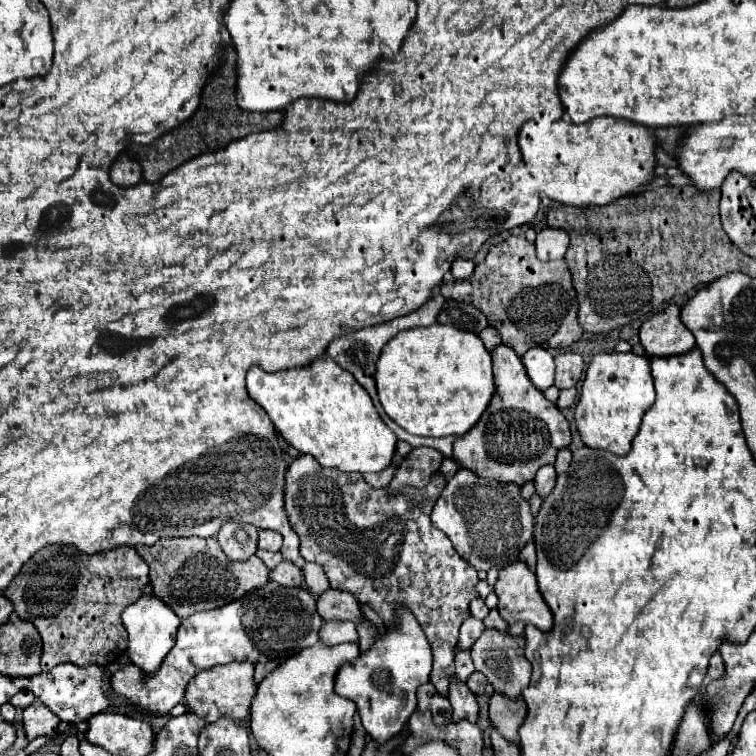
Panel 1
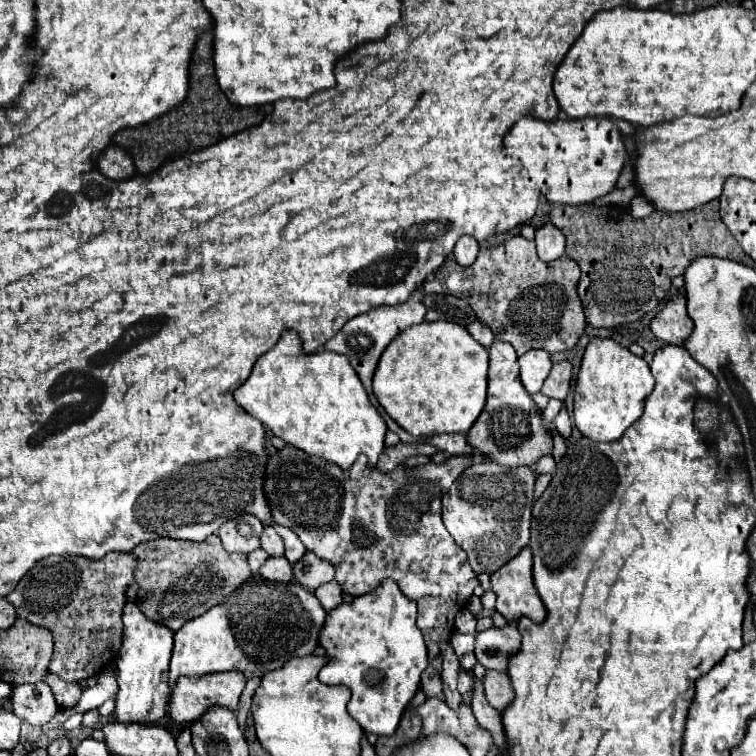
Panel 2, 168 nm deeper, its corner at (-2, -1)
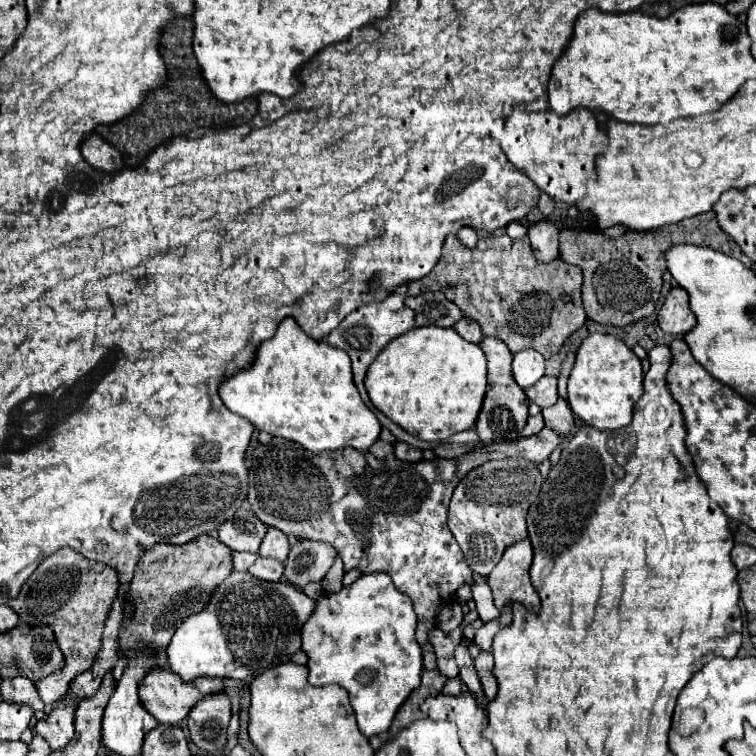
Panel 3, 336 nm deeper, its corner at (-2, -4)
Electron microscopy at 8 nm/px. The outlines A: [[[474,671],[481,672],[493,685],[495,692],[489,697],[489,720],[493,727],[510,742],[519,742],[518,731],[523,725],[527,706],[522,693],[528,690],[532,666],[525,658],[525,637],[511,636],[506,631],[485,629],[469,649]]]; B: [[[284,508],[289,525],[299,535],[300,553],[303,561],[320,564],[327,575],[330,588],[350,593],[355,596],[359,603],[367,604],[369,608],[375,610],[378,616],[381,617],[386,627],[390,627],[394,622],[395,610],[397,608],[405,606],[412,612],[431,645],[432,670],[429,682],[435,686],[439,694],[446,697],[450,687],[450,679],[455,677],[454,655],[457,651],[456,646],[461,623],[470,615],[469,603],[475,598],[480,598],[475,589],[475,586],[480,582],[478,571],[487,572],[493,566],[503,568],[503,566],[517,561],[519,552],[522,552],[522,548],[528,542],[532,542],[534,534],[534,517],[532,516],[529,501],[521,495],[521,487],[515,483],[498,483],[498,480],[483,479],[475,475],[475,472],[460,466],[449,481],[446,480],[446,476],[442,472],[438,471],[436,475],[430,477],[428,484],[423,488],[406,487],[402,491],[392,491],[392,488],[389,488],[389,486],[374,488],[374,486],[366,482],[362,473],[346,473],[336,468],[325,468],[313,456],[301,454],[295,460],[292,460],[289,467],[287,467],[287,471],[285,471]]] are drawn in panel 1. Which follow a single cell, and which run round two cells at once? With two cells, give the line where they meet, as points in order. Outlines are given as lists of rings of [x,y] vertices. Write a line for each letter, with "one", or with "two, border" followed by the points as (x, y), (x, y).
A: two, border (495, 691), (502, 691), (509, 696), (521, 695)
B: two, border (447, 480), (430, 511), (429, 519), (447, 536), (454, 549), (478, 570)

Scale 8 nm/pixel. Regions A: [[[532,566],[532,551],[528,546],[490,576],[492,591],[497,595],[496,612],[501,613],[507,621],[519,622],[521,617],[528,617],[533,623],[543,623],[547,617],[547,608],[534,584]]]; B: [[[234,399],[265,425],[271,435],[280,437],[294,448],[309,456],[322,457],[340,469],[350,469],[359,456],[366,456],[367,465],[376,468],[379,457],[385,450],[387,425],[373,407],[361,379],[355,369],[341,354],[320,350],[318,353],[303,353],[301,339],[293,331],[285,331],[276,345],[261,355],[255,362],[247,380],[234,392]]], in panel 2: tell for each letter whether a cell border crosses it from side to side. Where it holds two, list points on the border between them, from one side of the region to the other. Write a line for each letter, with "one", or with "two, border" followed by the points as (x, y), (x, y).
A: one
B: one

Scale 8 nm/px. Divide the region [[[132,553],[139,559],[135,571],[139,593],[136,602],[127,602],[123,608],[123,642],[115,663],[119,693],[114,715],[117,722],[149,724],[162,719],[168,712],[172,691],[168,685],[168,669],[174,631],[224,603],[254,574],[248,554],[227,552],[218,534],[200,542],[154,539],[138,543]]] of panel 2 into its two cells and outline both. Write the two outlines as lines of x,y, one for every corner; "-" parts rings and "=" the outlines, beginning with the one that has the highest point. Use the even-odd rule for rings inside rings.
218,534
200,542
154,539
138,543
132,553
139,559
135,571
135,581
139,586
136,605
146,617
174,631
224,603
233,591
254,577
248,554
227,552
=
136,602
123,608
123,642
119,651
117,695
114,715
117,722
149,724
162,719
168,712
172,689
168,685
168,669
174,647
174,630
153,621
141,612

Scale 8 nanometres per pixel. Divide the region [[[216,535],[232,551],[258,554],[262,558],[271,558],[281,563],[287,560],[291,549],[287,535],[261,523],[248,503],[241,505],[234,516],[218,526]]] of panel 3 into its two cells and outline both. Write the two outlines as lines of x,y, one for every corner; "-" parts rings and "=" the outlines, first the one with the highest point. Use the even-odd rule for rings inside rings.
244,503
234,516
218,526
216,535
232,551
258,554
267,530
268,527
253,514
250,505
=
268,527
265,537
259,545
258,555
284,563
290,549
291,544
287,540
287,535
277,528

